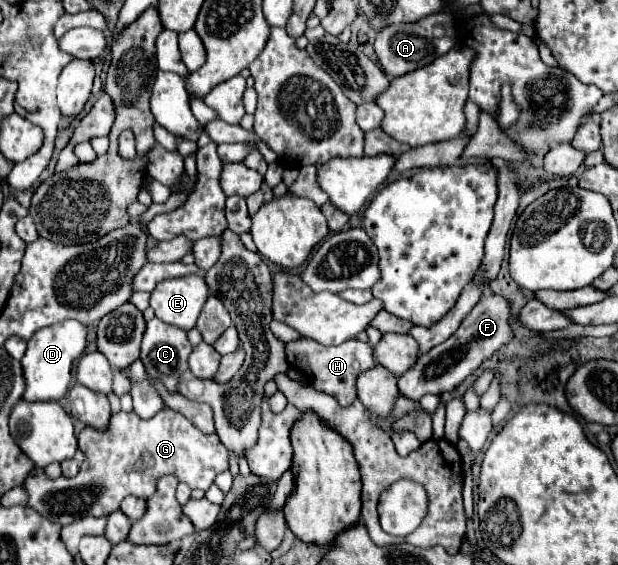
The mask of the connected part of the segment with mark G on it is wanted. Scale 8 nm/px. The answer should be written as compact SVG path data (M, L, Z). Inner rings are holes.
M164 408L160 410L154 418L142 420L136 412L118 412L110 418L108 432L98 432L86 426L78 434L78 444L80 450L86 454L86 460L78 472L76 478L56 478L48 480L44 470L32 470L32 474L26 478L24 486L30 494L28 506L38 510L42 516L64 524L72 524L74 520L86 518L86 516L108 516L120 508L120 502L126 496L136 496L148 500L150 496L156 494L156 484L162 476L174 474L180 482L186 482L192 490L208 490L214 482L214 478L228 470L228 450L224 450L224 444L216 434L202 434L188 418L184 418L180 412Z

